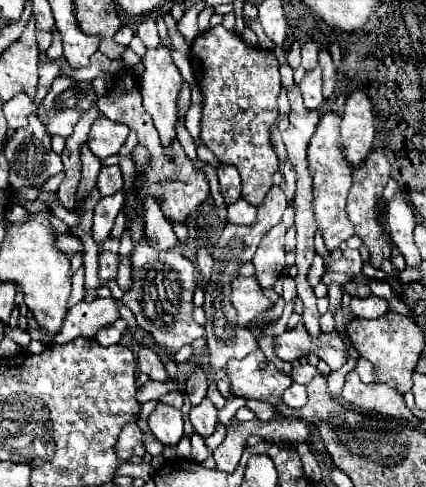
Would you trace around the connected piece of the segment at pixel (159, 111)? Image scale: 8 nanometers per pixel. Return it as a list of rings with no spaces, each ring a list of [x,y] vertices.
[[[161,44],[159,48],[147,50],[147,54],[143,56],[143,66],[145,72],[141,76],[139,88],[141,88],[141,96],[143,96],[143,106],[145,110],[151,114],[155,128],[161,136],[161,144],[169,146],[169,142],[175,138],[175,120],[177,120],[177,94],[179,94],[179,86],[183,82],[183,76],[179,72],[179,68],[175,66],[173,58],[171,58],[171,48]]]

